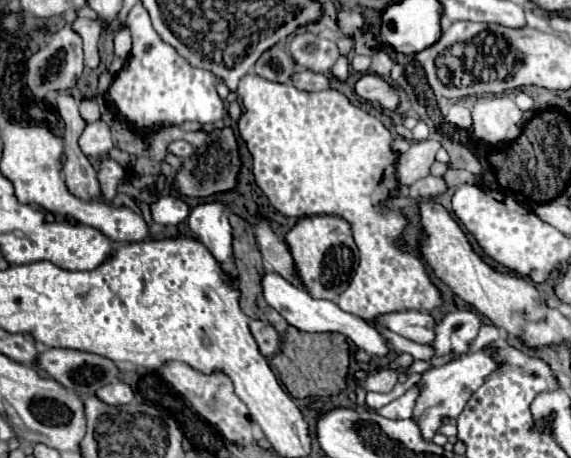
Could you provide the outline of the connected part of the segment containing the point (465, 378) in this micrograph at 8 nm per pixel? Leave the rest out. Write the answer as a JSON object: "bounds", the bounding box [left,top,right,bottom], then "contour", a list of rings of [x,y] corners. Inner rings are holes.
{"bounds":[414,348,498,440],"contour":[[[482,348],[466,358],[456,358],[440,368],[432,368],[428,372],[422,374],[422,392],[418,396],[416,408],[414,408],[414,420],[420,424],[422,428],[422,436],[426,440],[432,440],[432,436],[436,434],[438,426],[442,424],[442,418],[456,418],[462,408],[466,406],[466,402],[470,400],[470,396],[482,386],[482,382],[494,372],[498,370],[498,362],[496,362],[496,352],[494,348]]]}

